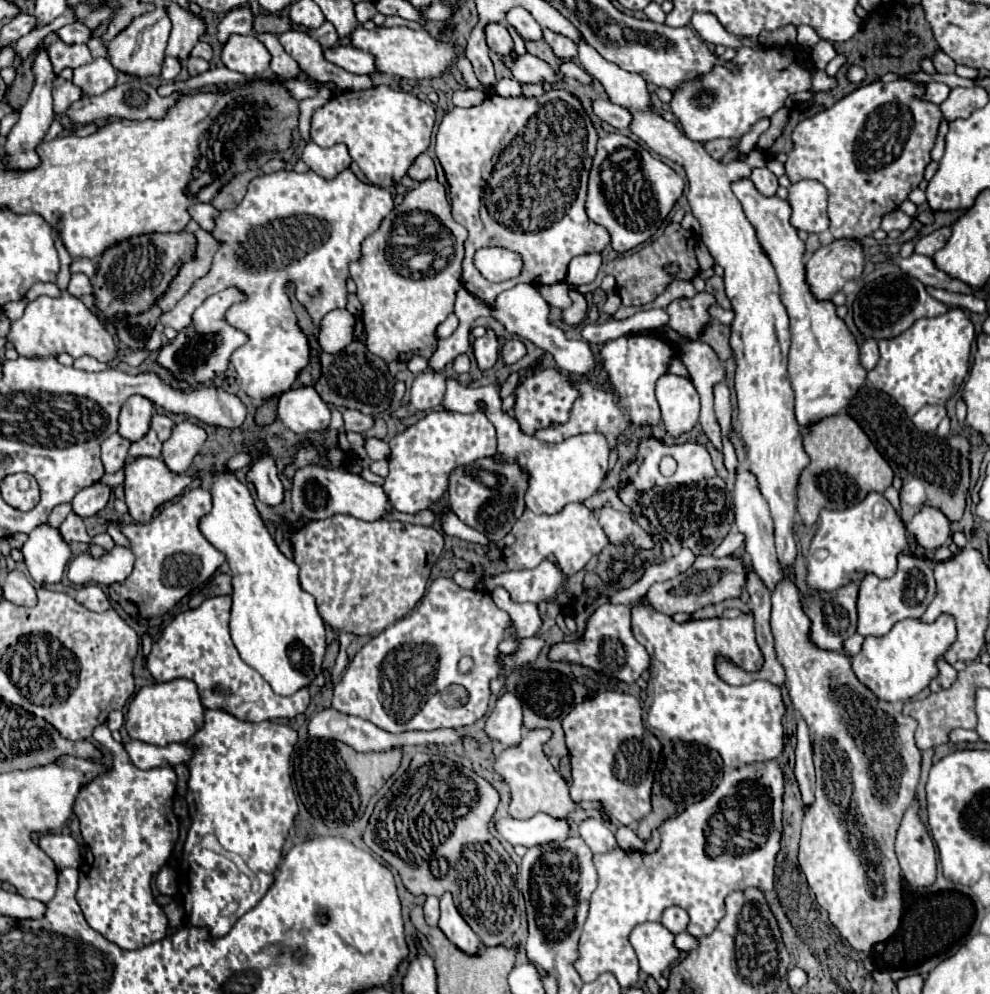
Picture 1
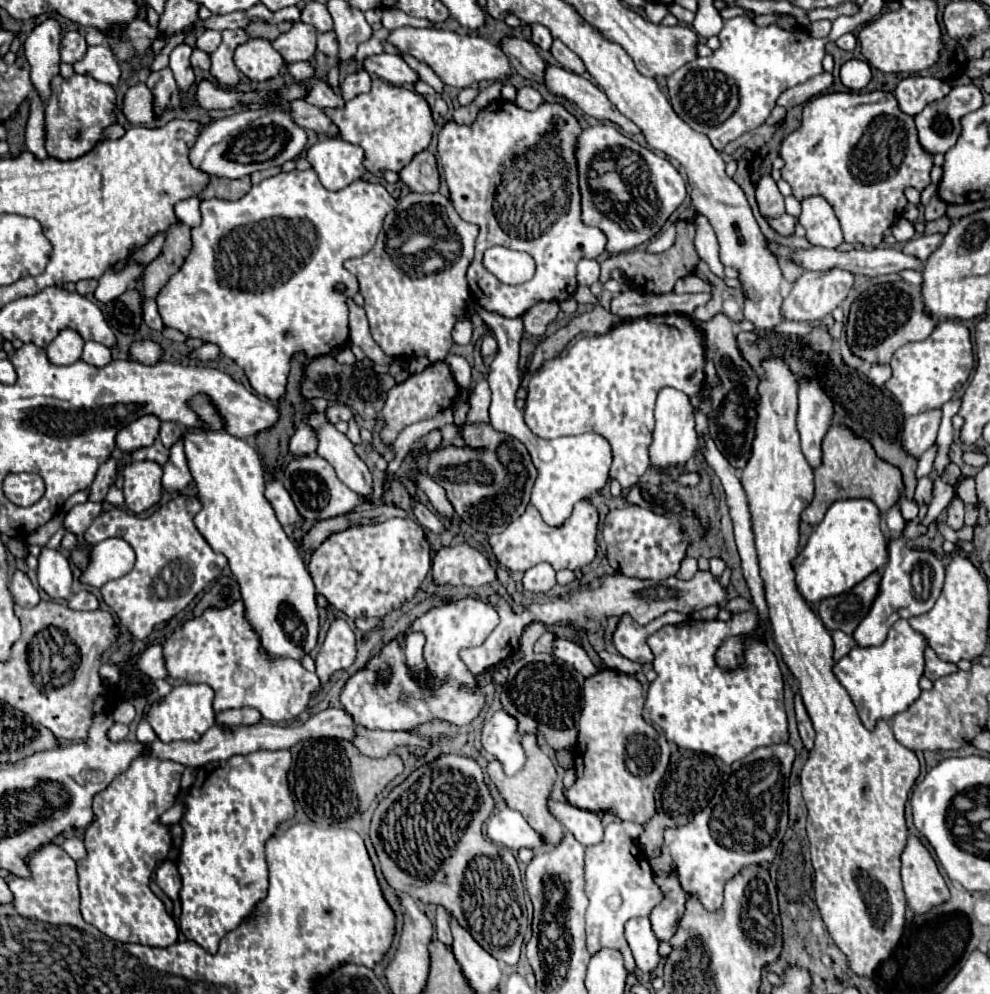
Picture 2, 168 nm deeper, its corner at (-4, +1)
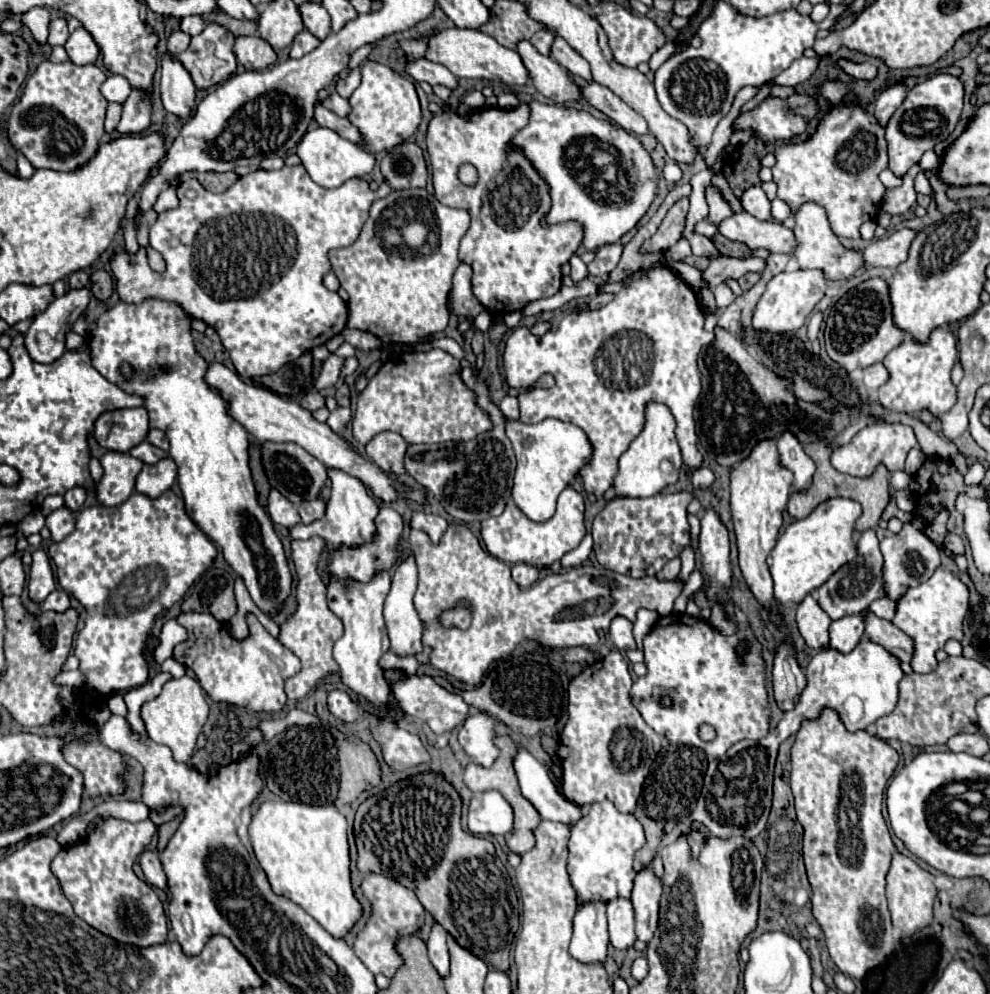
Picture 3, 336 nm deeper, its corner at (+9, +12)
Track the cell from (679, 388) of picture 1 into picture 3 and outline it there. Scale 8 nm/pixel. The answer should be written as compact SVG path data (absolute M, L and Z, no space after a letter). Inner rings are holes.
M657 401L645 405L645 427L635 437L631 447L619 459L619 473L615 475L615 491L621 497L651 497L663 491L667 485L675 483L683 465L681 449L675 435L675 419L669 407Z

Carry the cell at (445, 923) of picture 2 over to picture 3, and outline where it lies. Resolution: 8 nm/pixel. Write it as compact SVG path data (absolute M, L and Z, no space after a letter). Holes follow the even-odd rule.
M433 921L431 933L427 939L427 947L429 947L429 959L441 977L447 977L449 973L449 953L447 953L445 937L447 937L447 931L437 921Z

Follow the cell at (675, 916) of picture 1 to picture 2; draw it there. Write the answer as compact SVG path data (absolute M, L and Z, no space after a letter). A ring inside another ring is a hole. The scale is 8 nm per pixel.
M656 872L654 882L662 890L664 898L662 902L650 912L650 922L656 938L660 942L668 942L674 936L674 930L678 926L678 918L682 918L686 892L682 890L678 876L674 872Z

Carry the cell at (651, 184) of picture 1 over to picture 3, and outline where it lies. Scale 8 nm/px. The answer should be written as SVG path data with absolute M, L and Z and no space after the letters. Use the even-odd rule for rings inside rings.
M529 101L529 105L529 125L523 127L511 143L525 151L527 159L549 183L553 205L545 217L547 223L561 223L569 219L579 221L585 233L583 245L589 251L597 251L603 245L617 243L627 231L631 231L639 223L659 191L659 169L651 159L647 147L621 127L615 127L605 119L597 119L583 109L557 107L553 103L539 101Z

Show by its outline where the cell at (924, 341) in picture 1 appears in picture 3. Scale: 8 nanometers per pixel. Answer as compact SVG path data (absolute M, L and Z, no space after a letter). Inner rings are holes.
M937 327L931 331L929 341L917 343L913 337L907 337L883 359L889 379L879 387L879 401L889 411L913 413L917 409L929 409L941 417L947 409L953 407L957 397L957 387L951 383L951 369L957 363L957 341L947 327Z

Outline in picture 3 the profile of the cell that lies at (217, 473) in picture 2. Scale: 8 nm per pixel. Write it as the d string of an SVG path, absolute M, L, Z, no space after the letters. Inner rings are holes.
M147 299L141 305L129 305L121 301L109 311L105 311L89 333L89 349L93 357L93 367L103 377L123 387L127 393L137 393L145 397L145 407L149 411L149 425L157 429L165 429L165 435L169 439L169 445L171 445L169 455L177 463L177 481L185 499L187 515L193 519L193 523L197 523L197 527L215 545L221 547L225 561L243 579L253 603L267 617L273 619L277 613L281 613L285 599L291 595L293 577L287 565L283 543L277 537L267 511L259 505L259 499L255 493L255 485L253 485L251 469L249 469L249 453L247 453L249 435L237 421L233 421L227 415L227 403L219 397L219 393L209 389L207 383L203 381L207 361L195 351L189 323L191 323L189 315L183 309L179 309L175 303ZM159 349L165 349L165 355L159 355ZM121 361L131 363L135 377L125 379L119 373ZM161 367L169 367L169 371L161 373ZM245 529L255 529L255 545L251 541L247 543L243 535Z

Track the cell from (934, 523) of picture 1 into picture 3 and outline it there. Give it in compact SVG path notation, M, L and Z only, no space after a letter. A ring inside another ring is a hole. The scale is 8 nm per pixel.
M911 449L907 455L907 461L905 461L905 473L915 475L917 469L923 465L923 459L925 459L925 455L921 453L921 449Z

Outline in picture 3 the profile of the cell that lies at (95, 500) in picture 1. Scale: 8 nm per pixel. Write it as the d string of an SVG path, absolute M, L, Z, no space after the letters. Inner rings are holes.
M65 505L55 509L53 513L49 513L47 515L47 527L51 531L51 539L61 541L63 537L67 537L75 527L75 517L77 517L77 513L69 511L69 507L65 507Z

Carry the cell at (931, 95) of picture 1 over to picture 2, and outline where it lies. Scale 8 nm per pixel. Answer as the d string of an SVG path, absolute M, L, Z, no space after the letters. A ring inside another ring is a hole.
M904 78L896 88L896 100L904 114L916 116L920 114L930 102L942 100L948 94L948 84L938 78Z

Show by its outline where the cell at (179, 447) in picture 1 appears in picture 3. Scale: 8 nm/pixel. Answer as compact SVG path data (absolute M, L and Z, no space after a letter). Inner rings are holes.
M171 457L161 459L161 463L155 463L153 467L143 467L143 471L137 477L135 489L147 497L159 497L163 491L167 491L177 477L177 465Z

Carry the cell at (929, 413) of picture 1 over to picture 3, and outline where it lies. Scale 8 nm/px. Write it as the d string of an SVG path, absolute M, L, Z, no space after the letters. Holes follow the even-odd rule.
M879 421L879 423L871 425L871 427L861 429L853 437L853 441L849 445L841 445L839 449L835 449L833 457L831 457L831 463L841 473L855 475L855 477L867 477L867 475L871 475L875 471L877 465L885 465L889 471L903 469L905 457L913 447L917 447L917 439L915 439L913 429L909 425Z

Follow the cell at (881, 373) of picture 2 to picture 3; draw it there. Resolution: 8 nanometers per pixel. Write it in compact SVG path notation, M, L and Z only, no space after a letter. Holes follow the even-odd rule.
M873 363L869 367L863 369L863 383L867 389L877 389L887 381L887 369L883 367L883 363Z

